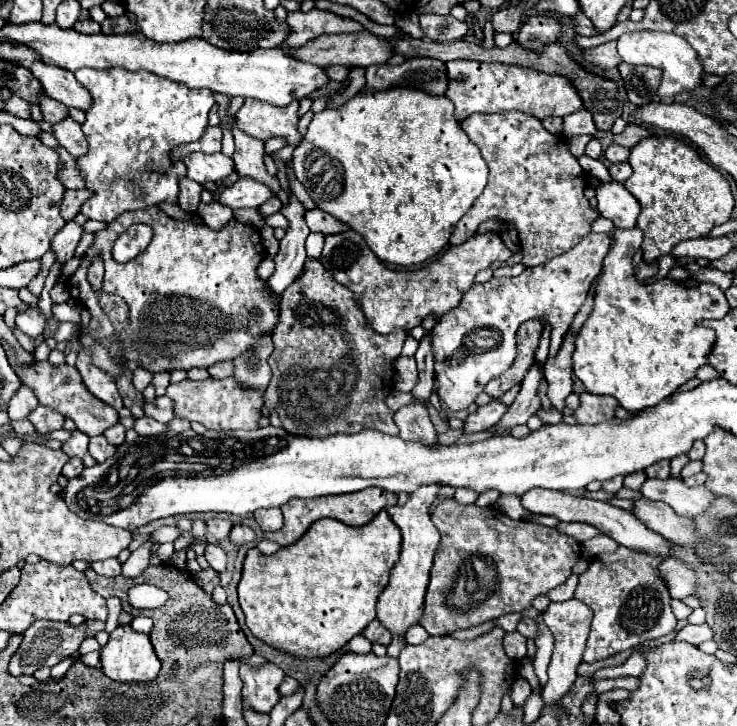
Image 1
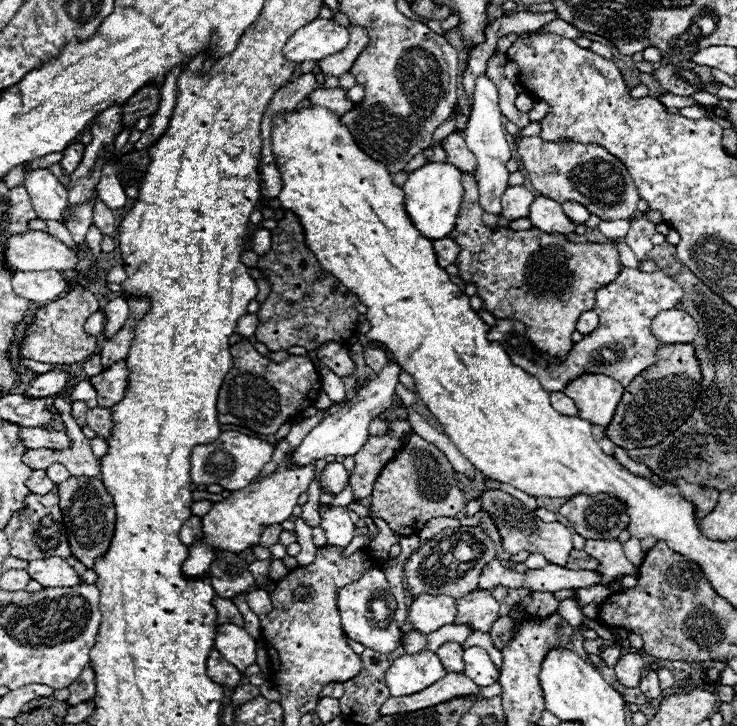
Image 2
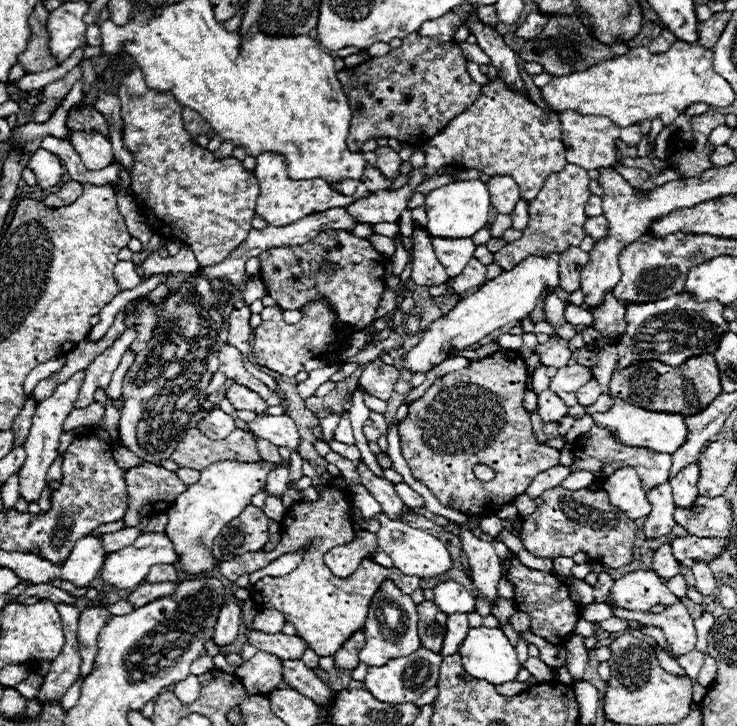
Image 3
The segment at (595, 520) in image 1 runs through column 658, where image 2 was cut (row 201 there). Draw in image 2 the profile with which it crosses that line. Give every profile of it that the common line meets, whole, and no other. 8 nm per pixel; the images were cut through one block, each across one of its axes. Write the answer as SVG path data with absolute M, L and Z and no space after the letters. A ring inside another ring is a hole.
M538 196L534 200L534 204L530 206L530 222L532 226L552 234L552 232L560 232L560 234L574 234L576 232L576 224L572 220L568 220L568 216L562 210L562 204L556 200L550 200L546 196Z

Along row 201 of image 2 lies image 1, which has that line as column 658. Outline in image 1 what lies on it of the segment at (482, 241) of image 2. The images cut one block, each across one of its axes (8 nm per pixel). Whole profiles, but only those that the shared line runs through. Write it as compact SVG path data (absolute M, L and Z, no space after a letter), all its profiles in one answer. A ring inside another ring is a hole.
M660 460L656 464L652 464L648 470L644 470L650 478L668 478L670 476L670 462L668 460Z

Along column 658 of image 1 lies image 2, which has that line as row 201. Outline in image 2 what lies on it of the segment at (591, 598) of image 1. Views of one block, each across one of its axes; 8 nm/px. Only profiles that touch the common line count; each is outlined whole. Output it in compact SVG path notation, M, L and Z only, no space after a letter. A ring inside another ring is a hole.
M540 136L516 138L518 156L528 172L528 178L536 192L558 200L584 204L598 218L608 220L630 220L636 214L636 204L640 200L638 190L626 170L626 166L596 144L578 144L570 140L546 142Z

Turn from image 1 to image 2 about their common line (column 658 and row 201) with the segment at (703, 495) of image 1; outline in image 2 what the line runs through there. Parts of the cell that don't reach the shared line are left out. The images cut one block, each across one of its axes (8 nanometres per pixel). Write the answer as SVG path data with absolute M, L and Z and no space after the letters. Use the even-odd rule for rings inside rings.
M480 76L476 80L476 92L474 92L474 104L472 104L472 112L470 112L470 122L468 122L468 130L464 130L464 138L468 144L468 150L474 152L476 156L476 182L478 182L478 192L480 192L480 204L484 208L484 212L502 214L502 206L500 206L500 198L504 194L504 190L508 188L508 160L512 158L510 146L506 142L506 130L502 124L502 114L498 108L498 92L496 86L486 78Z

